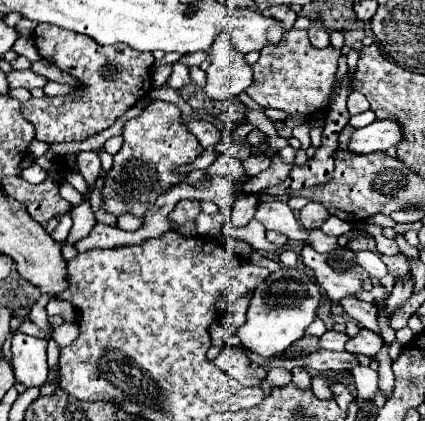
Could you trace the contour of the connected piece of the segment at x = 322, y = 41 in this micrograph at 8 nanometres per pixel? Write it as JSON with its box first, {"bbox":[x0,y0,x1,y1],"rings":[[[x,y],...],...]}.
{"bbox":[309,20,329,48],"rings":[[[315,20],[315,24],[309,28],[309,40],[317,48],[329,46],[329,34],[323,30],[323,24],[319,20]]]}

